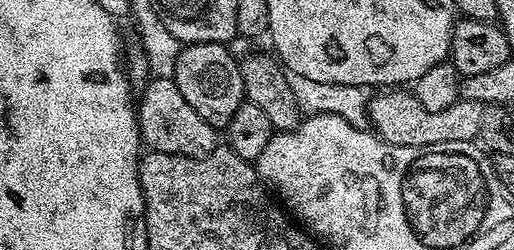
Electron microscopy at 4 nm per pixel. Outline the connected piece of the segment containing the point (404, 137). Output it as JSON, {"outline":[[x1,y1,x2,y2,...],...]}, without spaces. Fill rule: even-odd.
{"outline":[[395,86,383,90,380,96,372,95,369,100,370,127,376,136,393,146,433,146,437,142,474,141,481,130,481,118,485,105,460,98,445,110,425,110,417,102,414,91]]}

